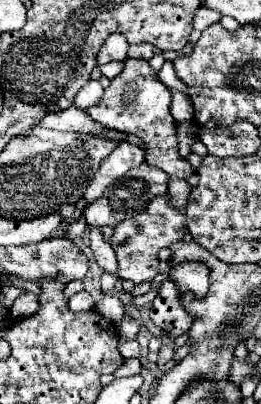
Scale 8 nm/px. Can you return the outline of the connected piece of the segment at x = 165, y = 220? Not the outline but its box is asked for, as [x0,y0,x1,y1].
[111,193,187,283]

